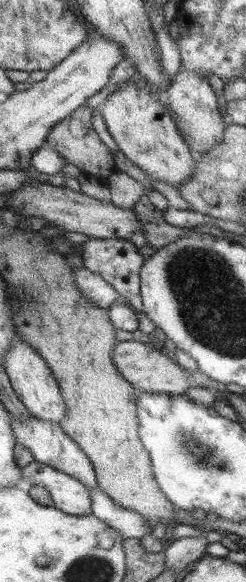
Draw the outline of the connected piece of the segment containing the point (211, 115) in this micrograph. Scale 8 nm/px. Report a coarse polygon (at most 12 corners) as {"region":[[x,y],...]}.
{"region":[[180,67],[166,93],[184,140],[198,158],[227,129],[217,94]]}

